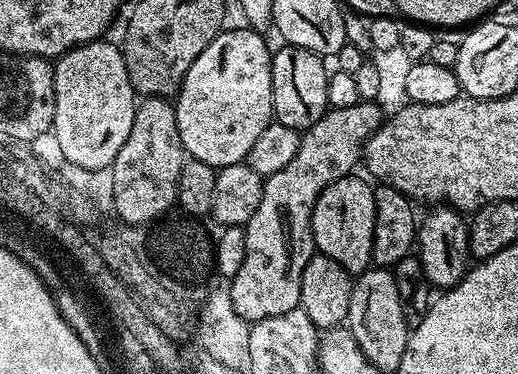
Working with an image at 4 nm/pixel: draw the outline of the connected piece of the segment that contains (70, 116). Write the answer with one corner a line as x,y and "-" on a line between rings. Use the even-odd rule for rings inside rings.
108,40
87,42
60,54
55,68
54,145
64,152
65,160
82,170
106,171
114,162
121,144
129,140
137,95
125,68
123,51

